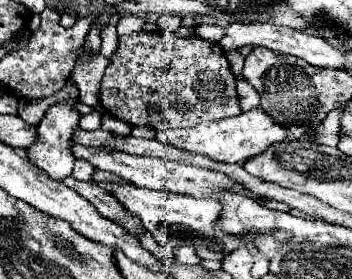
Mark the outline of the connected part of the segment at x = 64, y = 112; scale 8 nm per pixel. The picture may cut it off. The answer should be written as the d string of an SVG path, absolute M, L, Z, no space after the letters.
M77 100L59 102L59 104L49 106L43 120L39 122L39 142L33 144L31 148L27 148L29 162L33 166L37 166L39 170L43 170L51 180L57 180L57 182L63 182L67 176L71 176L71 170L75 164L73 154L69 154L69 140L73 136L73 130L79 126L79 112L73 110L75 102Z

